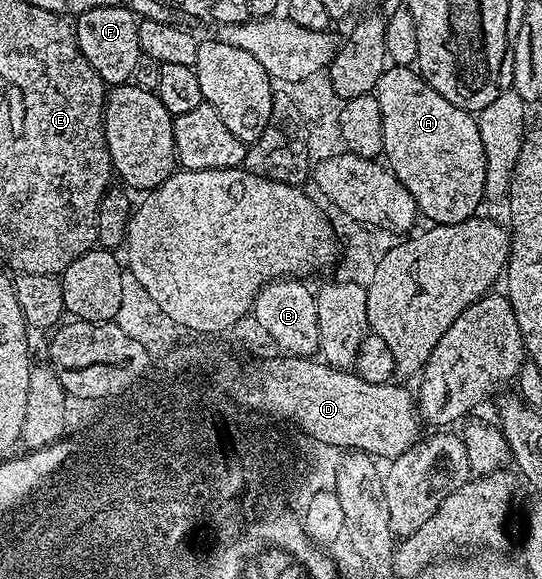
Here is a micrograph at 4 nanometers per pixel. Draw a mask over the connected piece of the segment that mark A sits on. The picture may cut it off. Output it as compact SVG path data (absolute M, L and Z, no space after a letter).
M388 66L383 76L377 81L373 92L377 105L381 105L381 129L383 130L383 153L382 158L385 160L386 166L397 177L397 181L401 181L401 185L405 185L405 189L409 189L409 193L415 202L416 212L420 216L423 215L435 225L457 225L461 221L472 218L476 214L475 211L479 207L479 202L484 202L485 196L485 173L487 172L487 162L485 161L485 145L481 145L481 129L479 128L479 120L474 114L465 109L461 109L457 105L453 105L453 101L445 101L445 97L441 97L441 93L437 93L437 89L433 89L433 85L429 85L419 74L418 70L411 67Z

